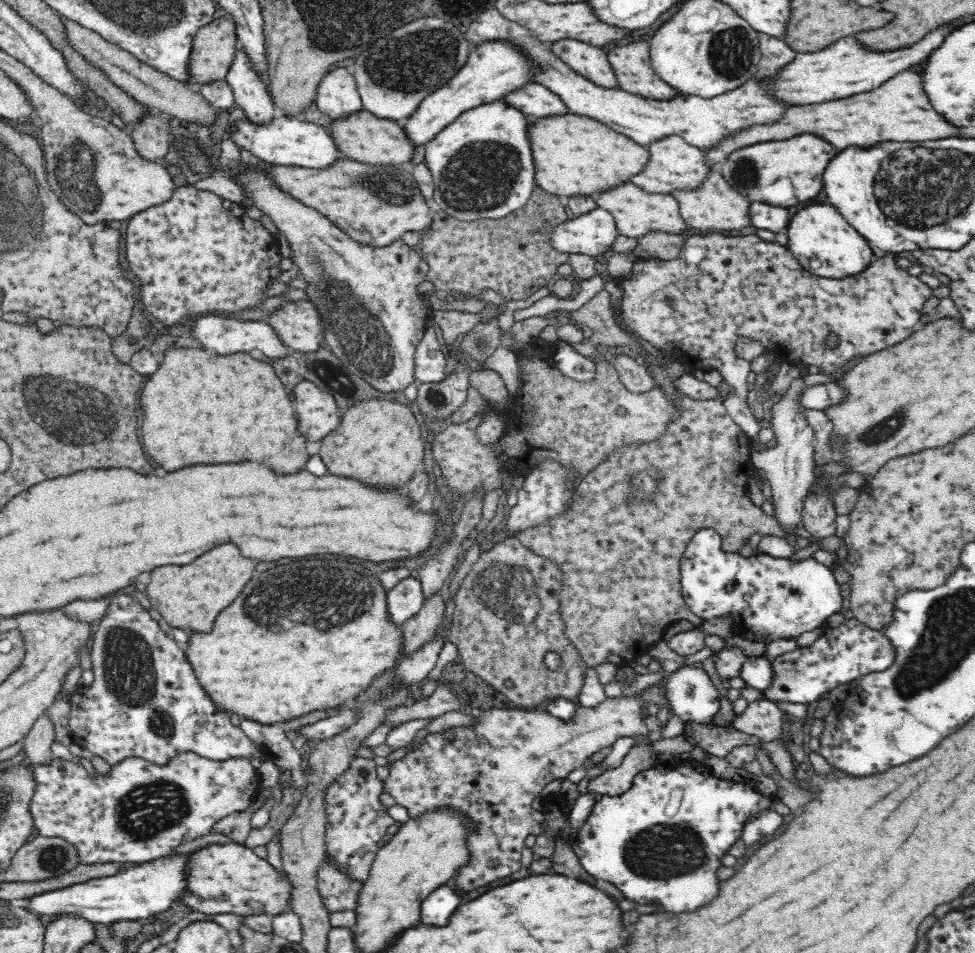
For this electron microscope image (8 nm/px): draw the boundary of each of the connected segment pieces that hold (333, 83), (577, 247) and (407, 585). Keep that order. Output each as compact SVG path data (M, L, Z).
M344 67L324 75L315 99L320 111L333 120L364 110L354 75Z
M603 209L570 217L552 232L552 246L558 248L558 252L574 252L591 257L604 254L612 250L612 244L621 235L613 218Z
M406 578L387 592L388 610L392 622L402 625L415 616L425 601L419 578Z

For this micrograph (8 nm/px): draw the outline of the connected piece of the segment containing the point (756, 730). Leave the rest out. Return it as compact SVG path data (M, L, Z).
M772 701L748 703L748 707L733 720L733 728L758 738L762 743L778 741L782 734L784 714Z

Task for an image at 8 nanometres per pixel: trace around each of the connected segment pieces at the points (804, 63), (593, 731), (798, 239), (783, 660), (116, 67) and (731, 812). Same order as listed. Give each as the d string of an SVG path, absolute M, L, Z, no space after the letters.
M948 22L932 34L928 34L924 40L916 42L914 46L902 48L902 50L888 50L887 52L873 52L865 48L860 41L856 42L855 36L840 38L836 44L824 47L824 50L796 53L791 63L788 63L776 76L767 76L763 80L770 95L778 101L785 101L790 105L810 105L815 103L830 102L840 98L850 98L864 90L874 90L876 86L882 86L888 82L888 78L894 78L896 74L908 70L910 66L920 66L944 38L956 30L956 24Z
M660 640L655 643L649 649L648 654L651 656L652 660L658 661L661 666L660 672L662 677L658 683L649 686L641 693L631 696L622 695L612 698L606 697L596 707L577 706L575 716L572 717L570 721L556 718L545 708L541 707L519 708L516 706L515 708L506 707L505 709L491 709L489 711L484 711L483 713L476 712L473 721L469 725L453 726L441 732L428 733L417 746L412 747L411 750L407 749L406 754L402 758L388 764L389 774L384 780L384 793L390 794L394 798L396 805L406 808L410 819L418 818L420 814L424 814L424 810L440 810L440 806L451 806L452 810L464 810L464 823L465 826L467 826L466 847L468 847L470 858L468 858L468 862L466 862L464 866L456 868L456 872L452 874L450 885L452 885L453 888L458 888L460 892L472 892L472 890L476 890L476 888L480 888L480 886L484 886L484 884L490 884L490 882L494 882L494 880L498 880L498 878L504 878L504 876L510 876L510 874L518 872L518 870L522 868L520 858L522 856L522 849L525 847L524 842L526 842L526 838L532 835L539 835L543 832L543 828L531 815L532 802L534 802L535 797L540 796L540 792L543 788L552 781L566 779L570 772L583 766L586 760L591 758L593 754L600 752L602 749L608 750L614 742L622 736L637 737L640 735L649 736L652 734L652 730L648 727L648 722L646 722L646 717L649 715L648 706L664 706L664 708L668 710L668 721L674 716L671 702L666 694L666 691L668 690L669 675L675 673L681 667L688 665L686 663L688 660L681 654L674 652L674 650L667 645L667 641L665 640Z
M820 202L798 210L789 220L787 228L788 247L800 266L822 278L844 279L847 275L860 274L877 252L830 203Z
M848 615L842 624L832 627L825 635L821 635L811 645L798 647L792 652L781 654L772 661L773 684L765 691L770 700L784 700L794 704L806 704L818 702L824 694L836 687L863 677L868 673L882 672L894 661L894 648L885 634L872 627L859 622L855 617Z
M64 16L60 18L66 27L68 42L88 62L93 63L99 70L107 75L115 86L124 90L131 98L140 102L141 105L150 109L167 114L170 117L177 117L184 123L197 123L201 126L212 126L219 118L219 112L212 107L198 92L187 84L172 79L171 76L160 73L145 62L138 60L128 50L121 49L118 45L108 42L103 36L94 33L93 30L84 28L82 25L73 24Z
M670 766L664 772L660 768L645 768L634 775L633 785L624 794L603 795L597 800L586 824L570 843L586 872L614 882L628 900L638 904L656 902L662 912L690 912L718 894L716 870L720 868L720 858L741 837L744 822L762 808L772 808L772 800L748 784L718 780L704 766Z

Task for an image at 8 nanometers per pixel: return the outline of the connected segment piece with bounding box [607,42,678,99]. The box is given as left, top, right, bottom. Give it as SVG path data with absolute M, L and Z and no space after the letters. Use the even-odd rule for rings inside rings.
M649 42L614 46L607 57L621 90L646 99L672 99L678 94L652 70Z

